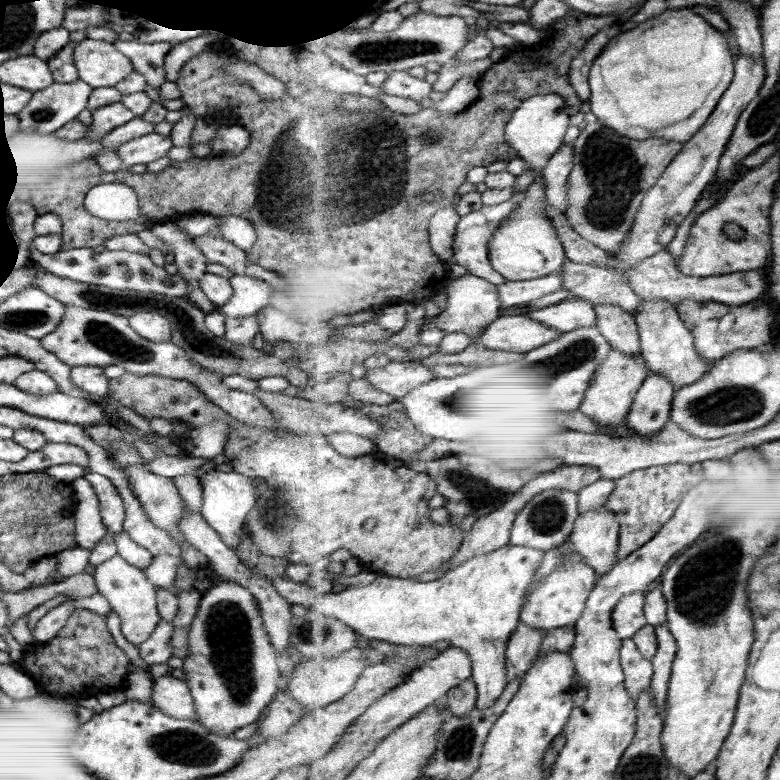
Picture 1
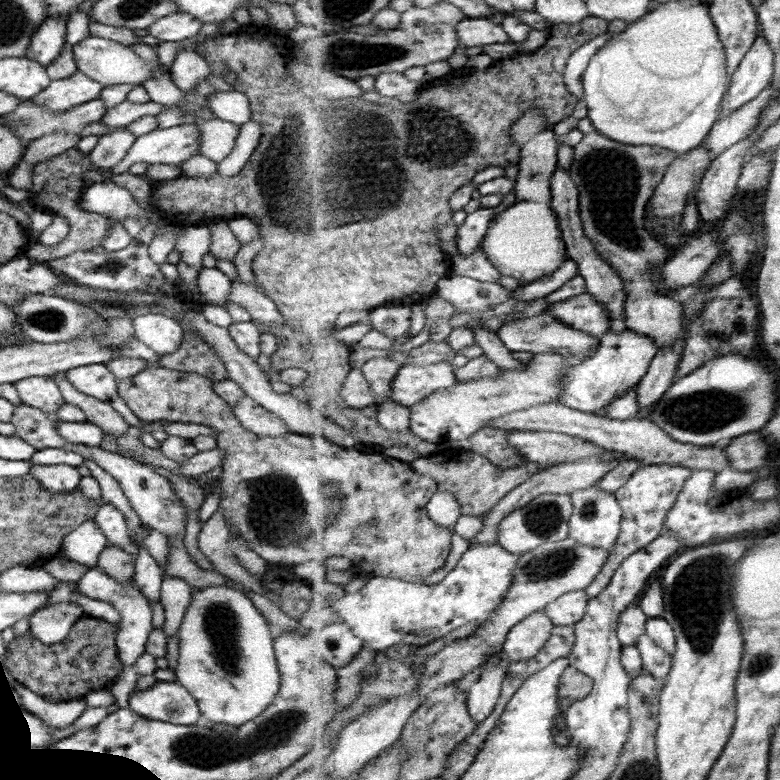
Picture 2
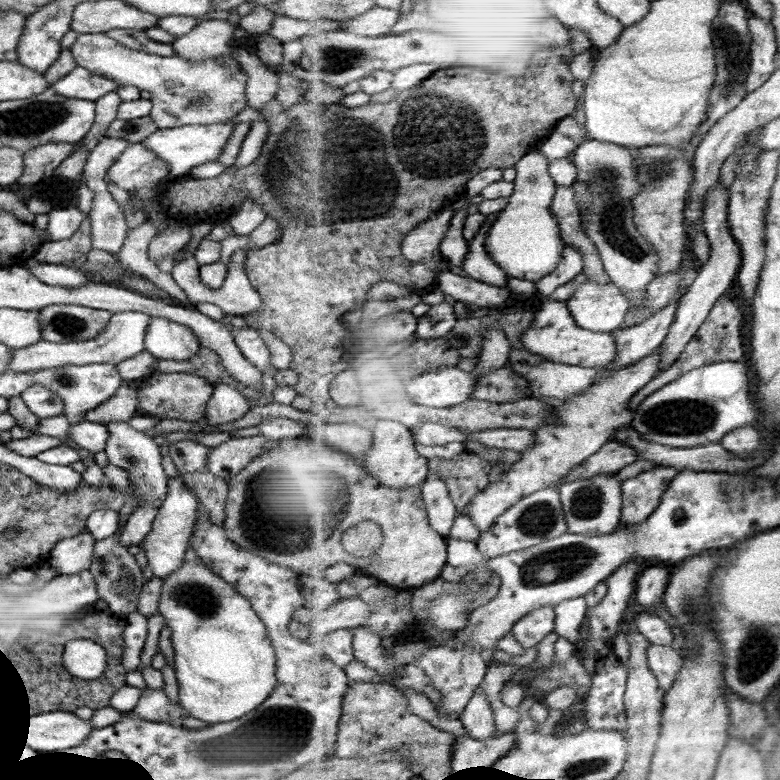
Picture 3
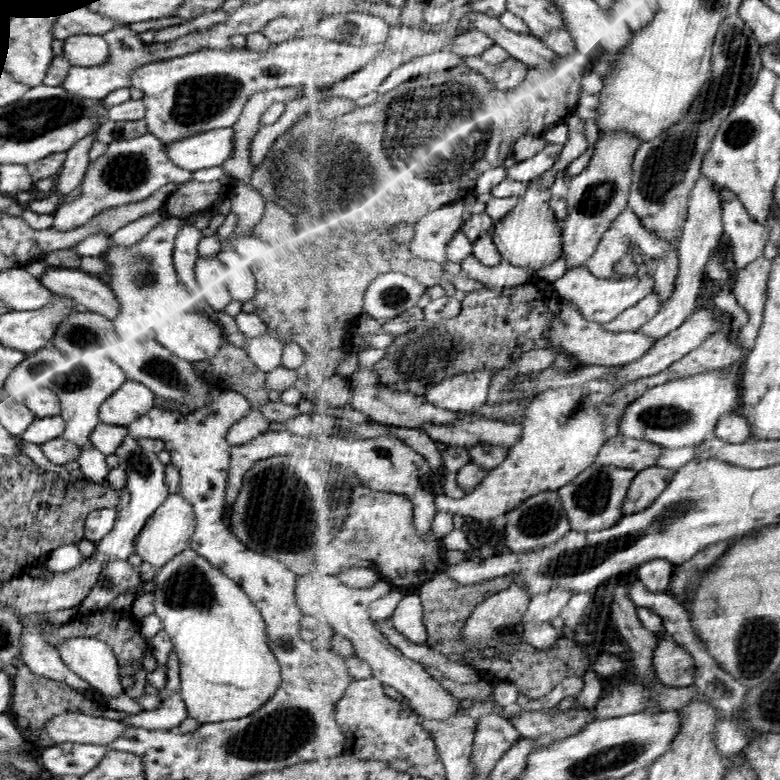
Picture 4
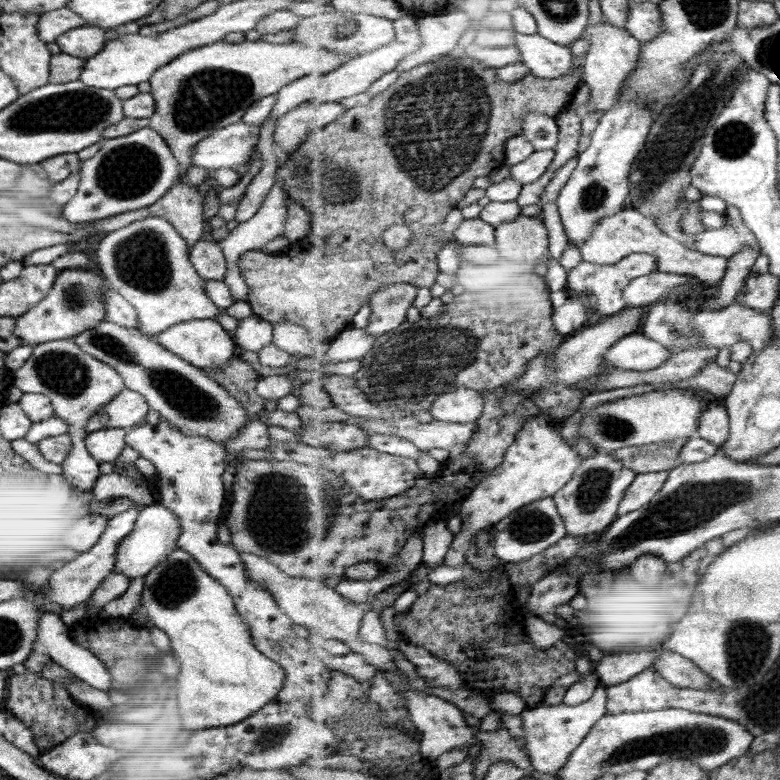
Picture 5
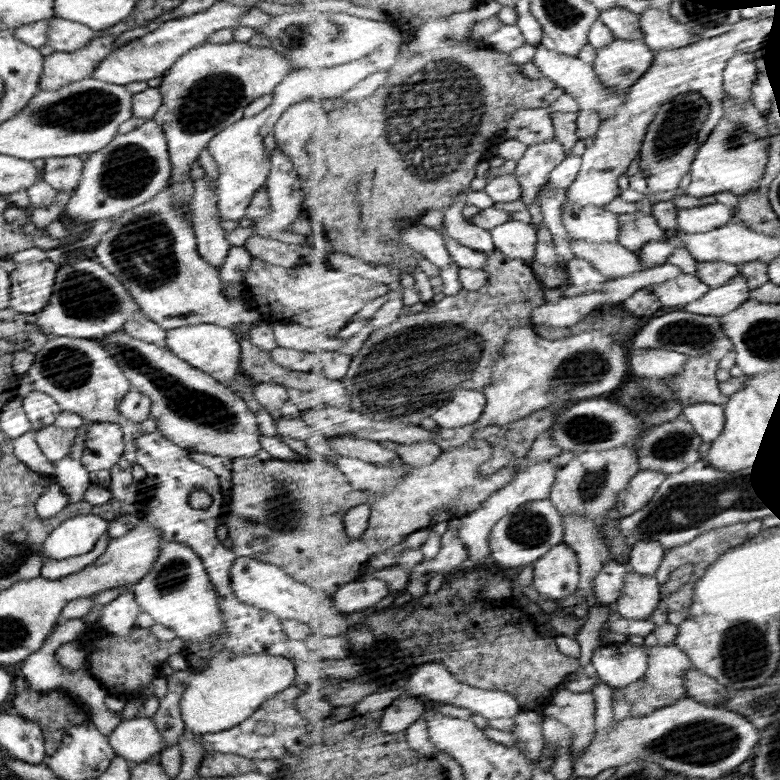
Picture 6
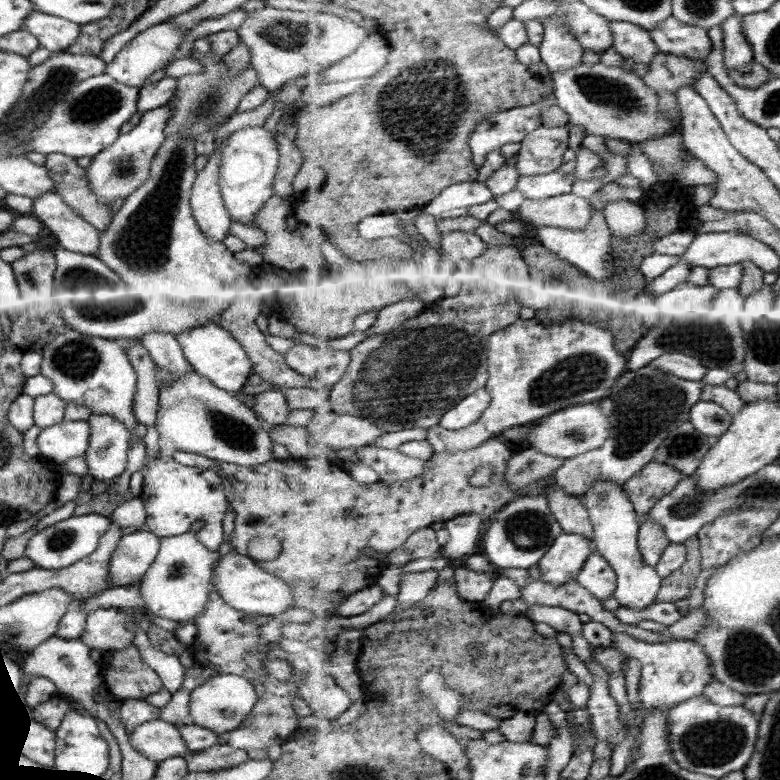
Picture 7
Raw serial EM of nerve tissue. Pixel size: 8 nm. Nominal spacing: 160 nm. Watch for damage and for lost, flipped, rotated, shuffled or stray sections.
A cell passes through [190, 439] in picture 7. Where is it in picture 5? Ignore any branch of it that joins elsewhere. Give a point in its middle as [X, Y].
[184, 396]

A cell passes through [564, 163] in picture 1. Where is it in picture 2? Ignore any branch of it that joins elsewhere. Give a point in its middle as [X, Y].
[602, 281]

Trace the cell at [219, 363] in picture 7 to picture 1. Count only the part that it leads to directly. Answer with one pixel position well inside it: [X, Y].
[154, 328]

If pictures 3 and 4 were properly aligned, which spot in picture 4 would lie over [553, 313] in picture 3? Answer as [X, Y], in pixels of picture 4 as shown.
[558, 310]

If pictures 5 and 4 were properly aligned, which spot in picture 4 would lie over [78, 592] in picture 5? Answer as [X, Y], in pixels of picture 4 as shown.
[83, 589]

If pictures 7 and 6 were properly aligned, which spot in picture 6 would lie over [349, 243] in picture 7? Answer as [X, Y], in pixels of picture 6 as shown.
[353, 243]

